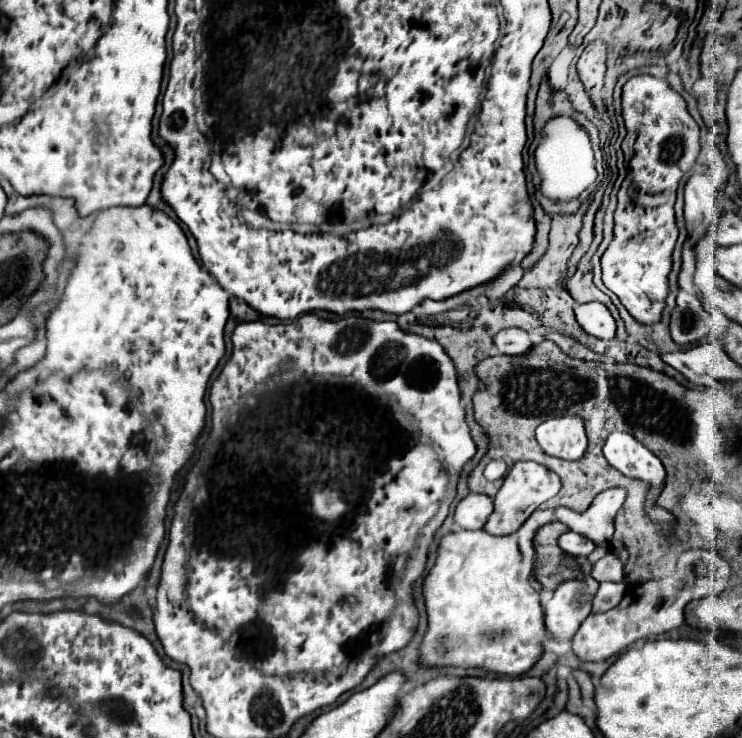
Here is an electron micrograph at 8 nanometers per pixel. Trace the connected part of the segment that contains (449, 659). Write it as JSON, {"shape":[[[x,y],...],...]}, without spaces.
{"shape":[[[536,509],[532,517],[512,535],[494,537],[478,531],[452,531],[442,537],[438,545],[438,557],[428,575],[422,581],[424,607],[428,615],[428,627],[424,631],[422,643],[418,647],[418,663],[422,667],[464,667],[464,669],[484,669],[488,673],[516,677],[526,673],[542,655],[544,641],[548,633],[544,629],[544,615],[540,609],[540,593],[530,587],[534,549],[532,537],[542,525],[560,519],[572,517],[570,509]]]}

